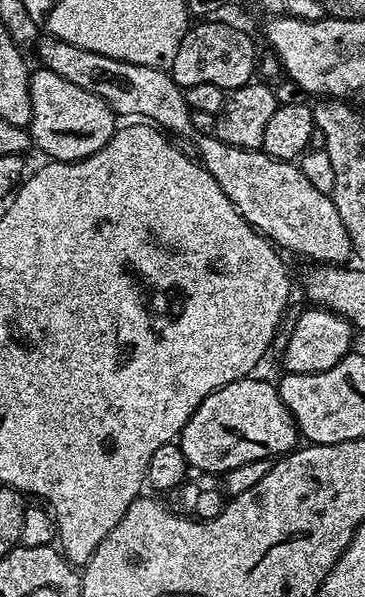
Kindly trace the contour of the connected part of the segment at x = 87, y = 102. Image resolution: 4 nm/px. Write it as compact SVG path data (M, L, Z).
M38 67L30 74L30 98L32 99L32 111L34 117L28 126L28 132L36 150L47 153L50 161L79 161L88 155L96 155L112 139L116 132L116 114L110 109L110 105L100 95L86 91L83 87L78 87L75 83L70 83L68 79L61 78L50 69Z

